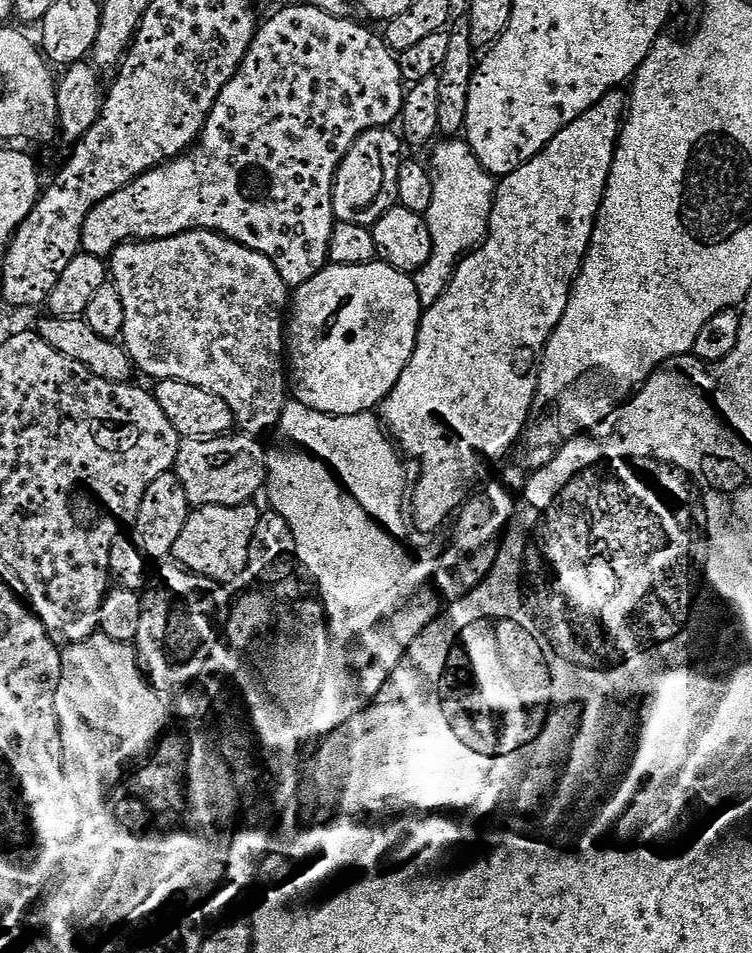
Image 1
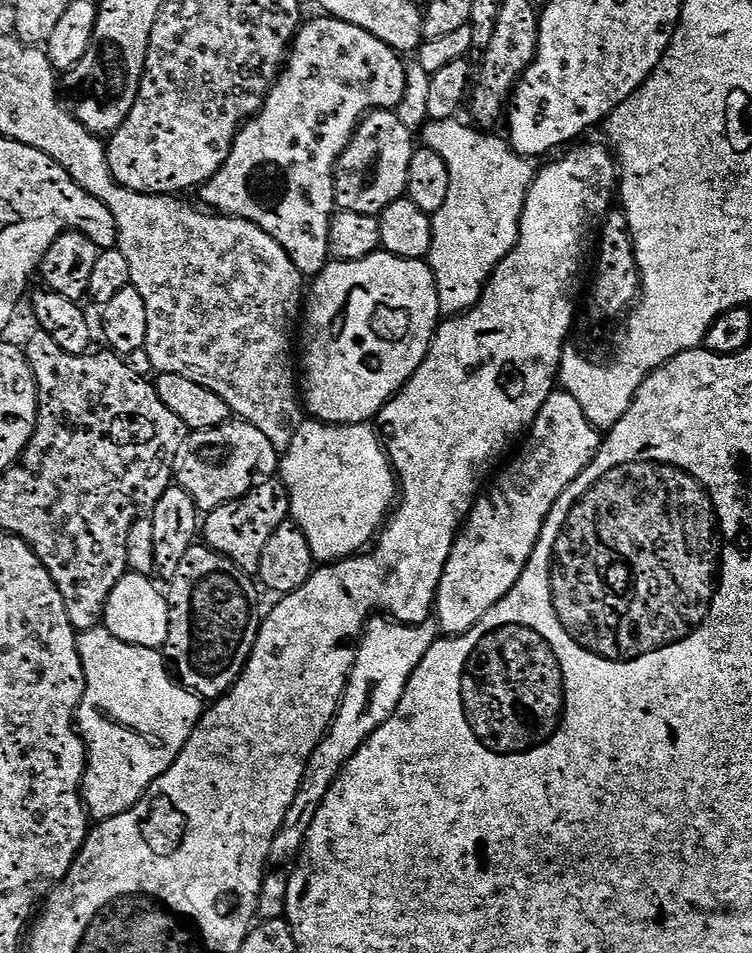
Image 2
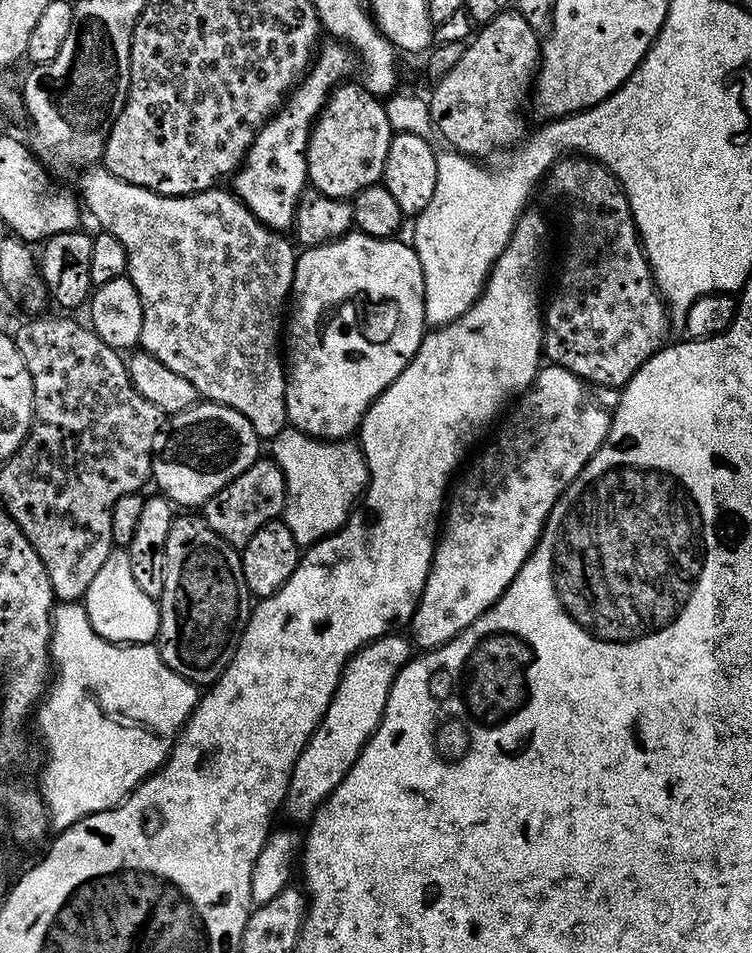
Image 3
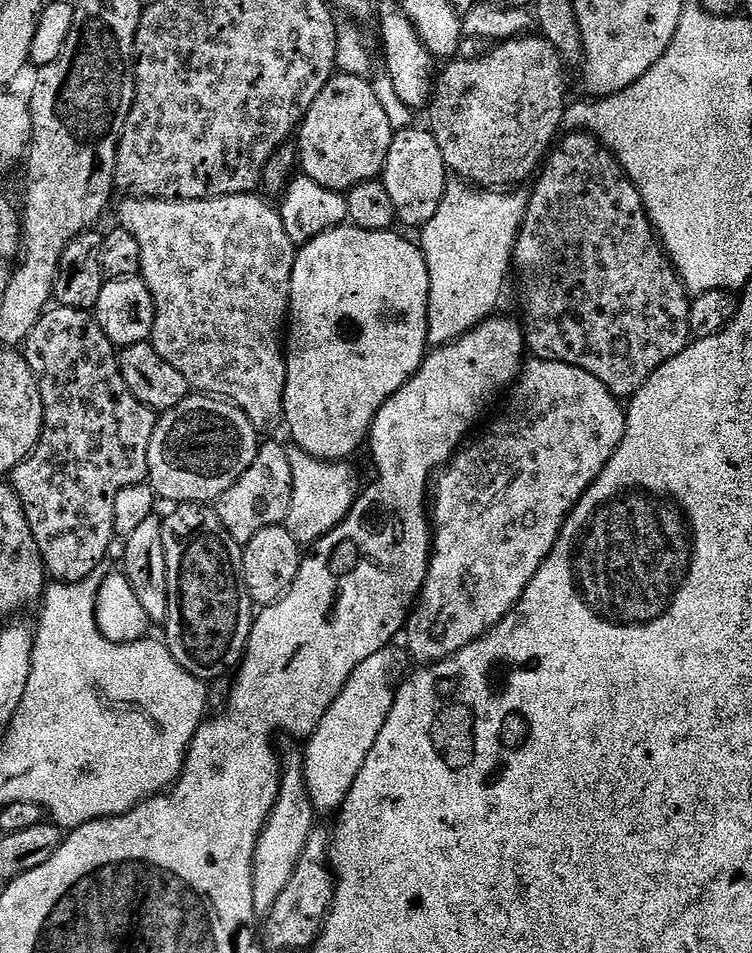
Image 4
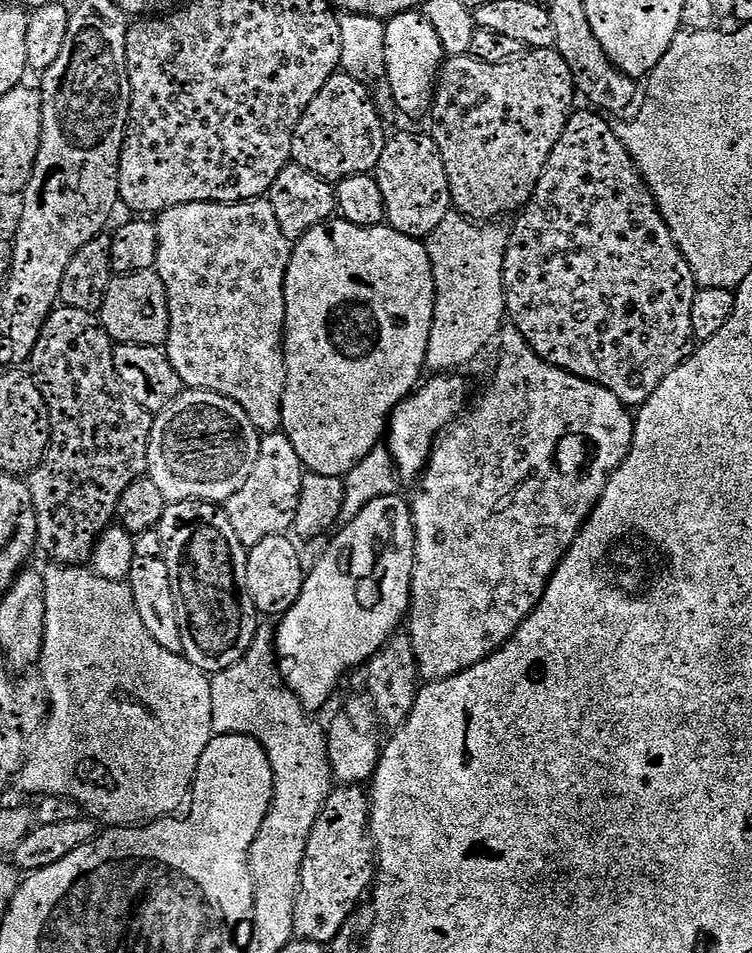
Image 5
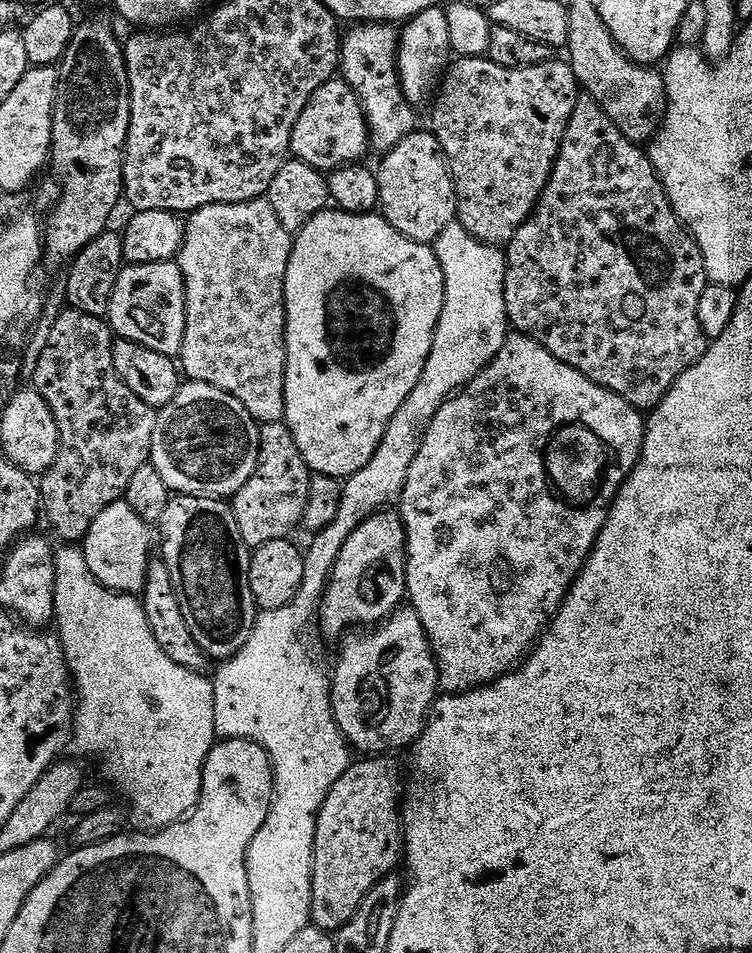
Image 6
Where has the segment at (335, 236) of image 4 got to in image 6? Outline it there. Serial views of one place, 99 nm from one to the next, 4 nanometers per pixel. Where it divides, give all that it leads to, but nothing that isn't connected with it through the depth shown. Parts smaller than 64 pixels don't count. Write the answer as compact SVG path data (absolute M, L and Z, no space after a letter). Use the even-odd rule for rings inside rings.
M325 210L318 213L306 227L295 233L290 266L286 270L284 283L284 309L286 310L286 386L284 387L283 423L294 434L294 442L308 463L309 469L317 477L340 476L347 478L358 474L370 458L374 458L374 450L382 442L382 434L386 434L386 426L390 426L390 418L398 414L398 406L410 398L410 390L418 386L418 378L422 378L422 370L432 353L432 343L438 322L444 309L444 275L442 266L436 257L436 249L432 244L420 244L417 240L406 238L383 215L363 212L350 214L339 210Z

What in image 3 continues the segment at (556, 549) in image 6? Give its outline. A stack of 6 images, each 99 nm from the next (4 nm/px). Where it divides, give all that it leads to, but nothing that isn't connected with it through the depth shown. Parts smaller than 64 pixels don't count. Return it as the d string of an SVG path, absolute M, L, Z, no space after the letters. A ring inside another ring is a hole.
M555 366L545 367L511 409L512 417L505 422L496 441L472 465L467 465L468 473L461 480L459 477L455 481L446 504L448 521L445 524L443 521L432 569L410 625L411 639L417 649L441 648L467 630L504 596L504 591L532 556L536 543L545 535L544 528L546 532L552 510L561 503L565 489L576 481L578 474L582 474L612 429L612 416L604 413L588 397L587 390L585 381L573 372Z

